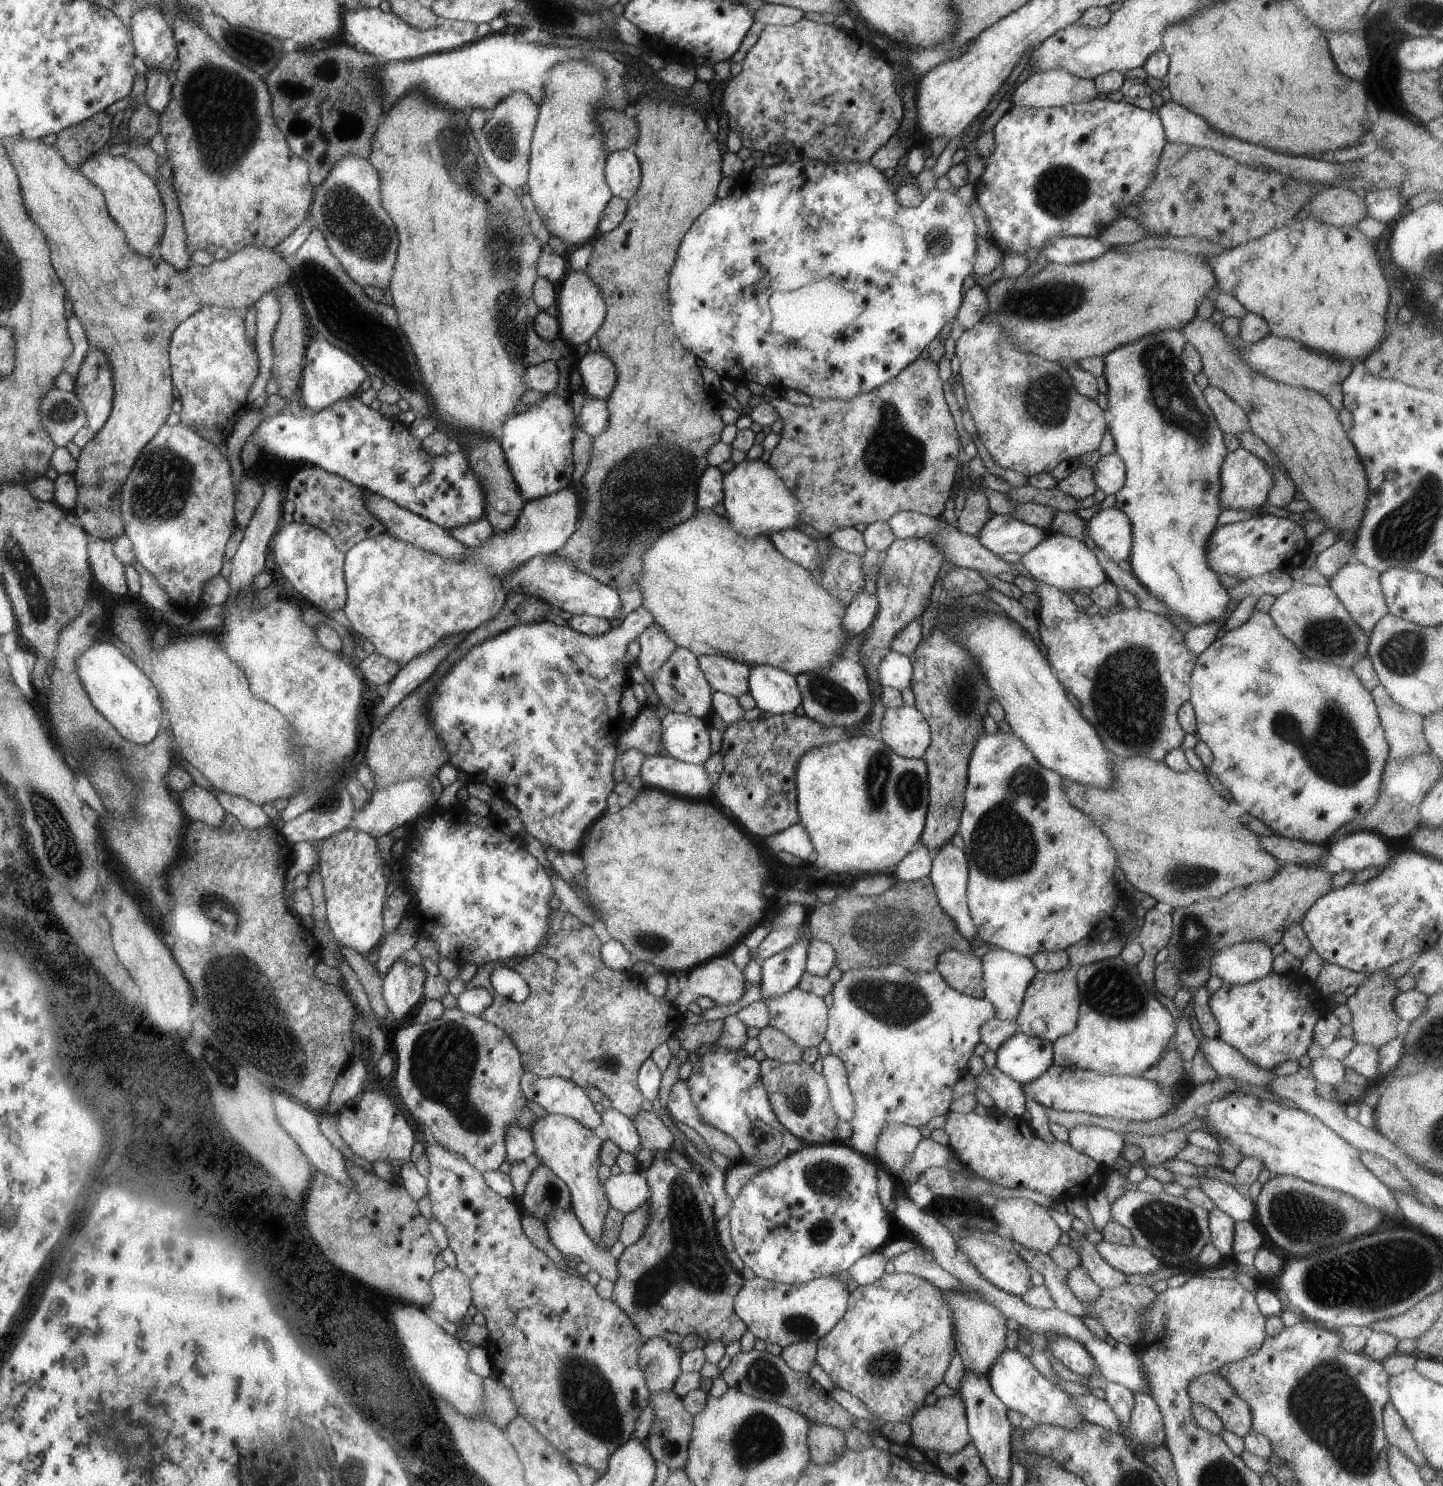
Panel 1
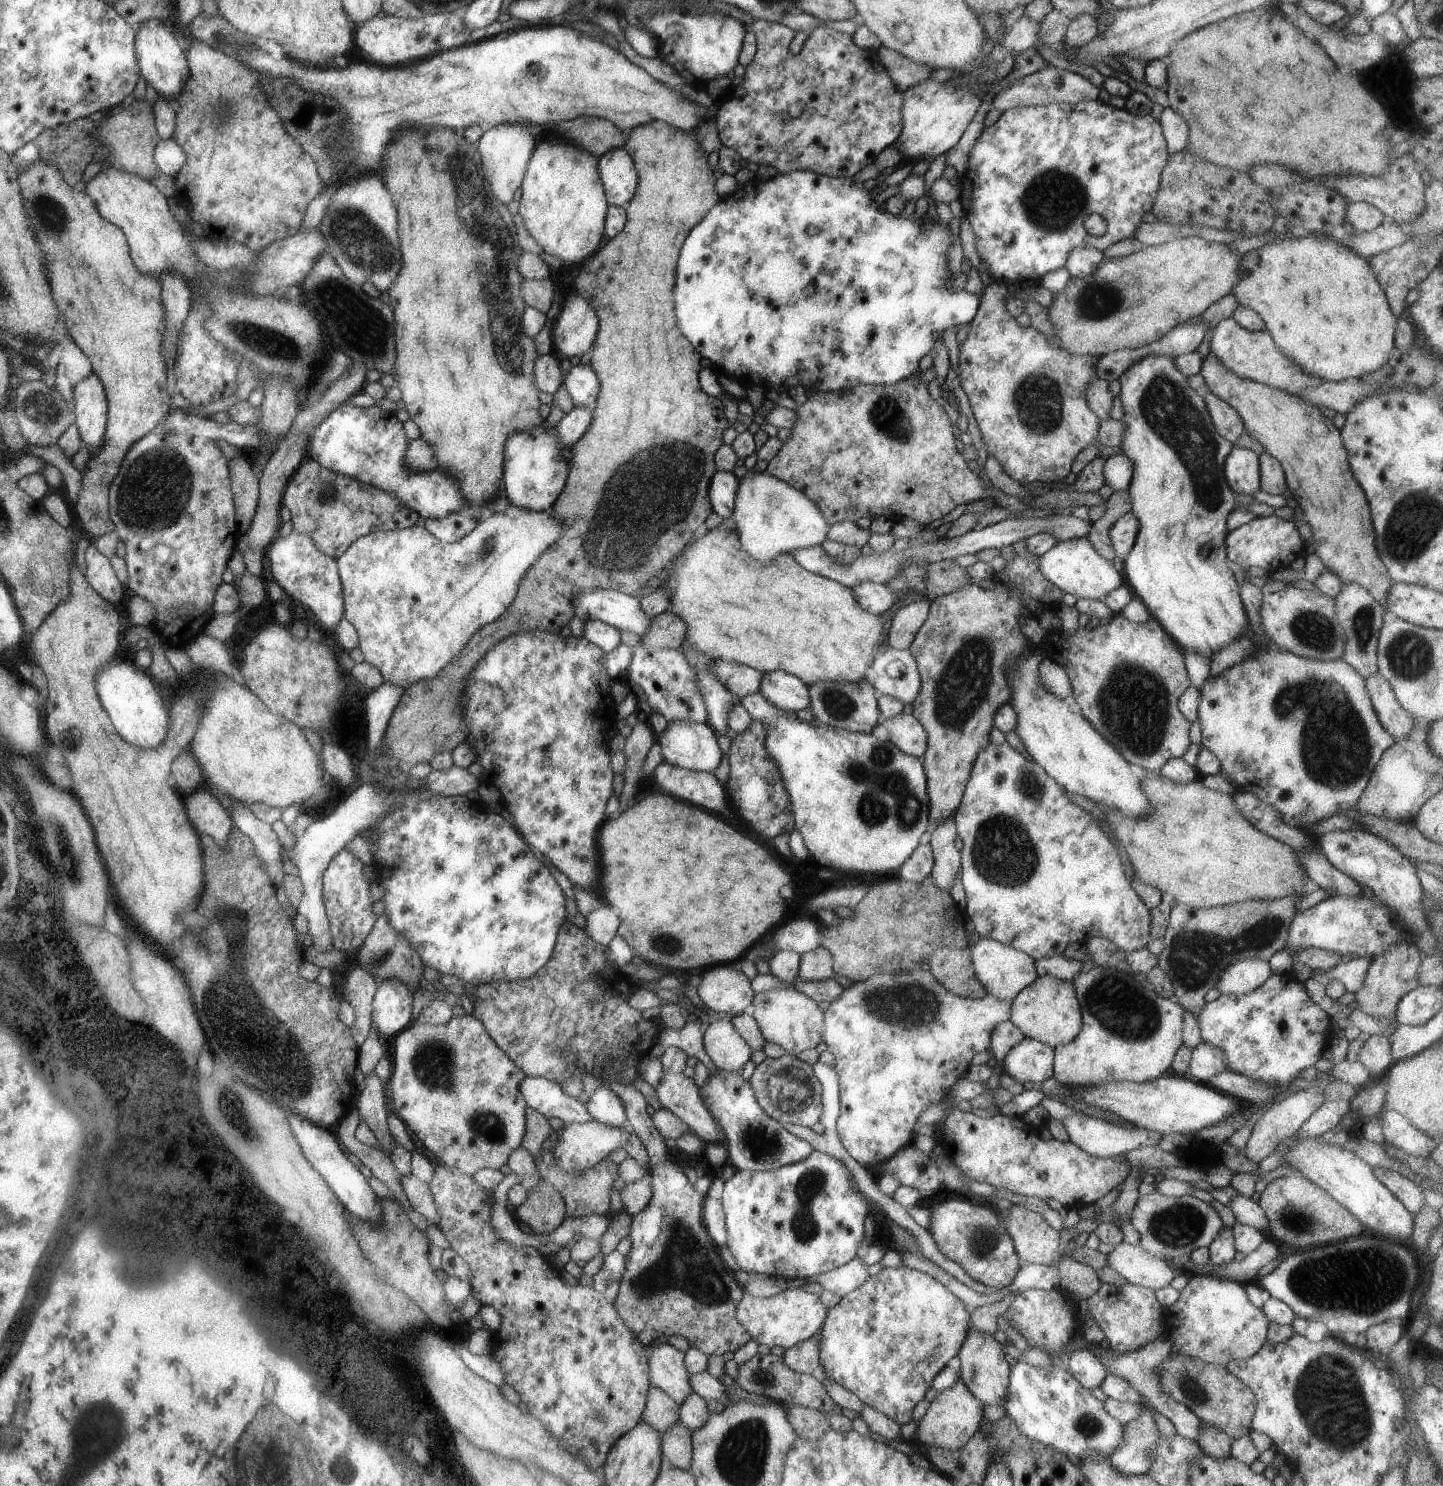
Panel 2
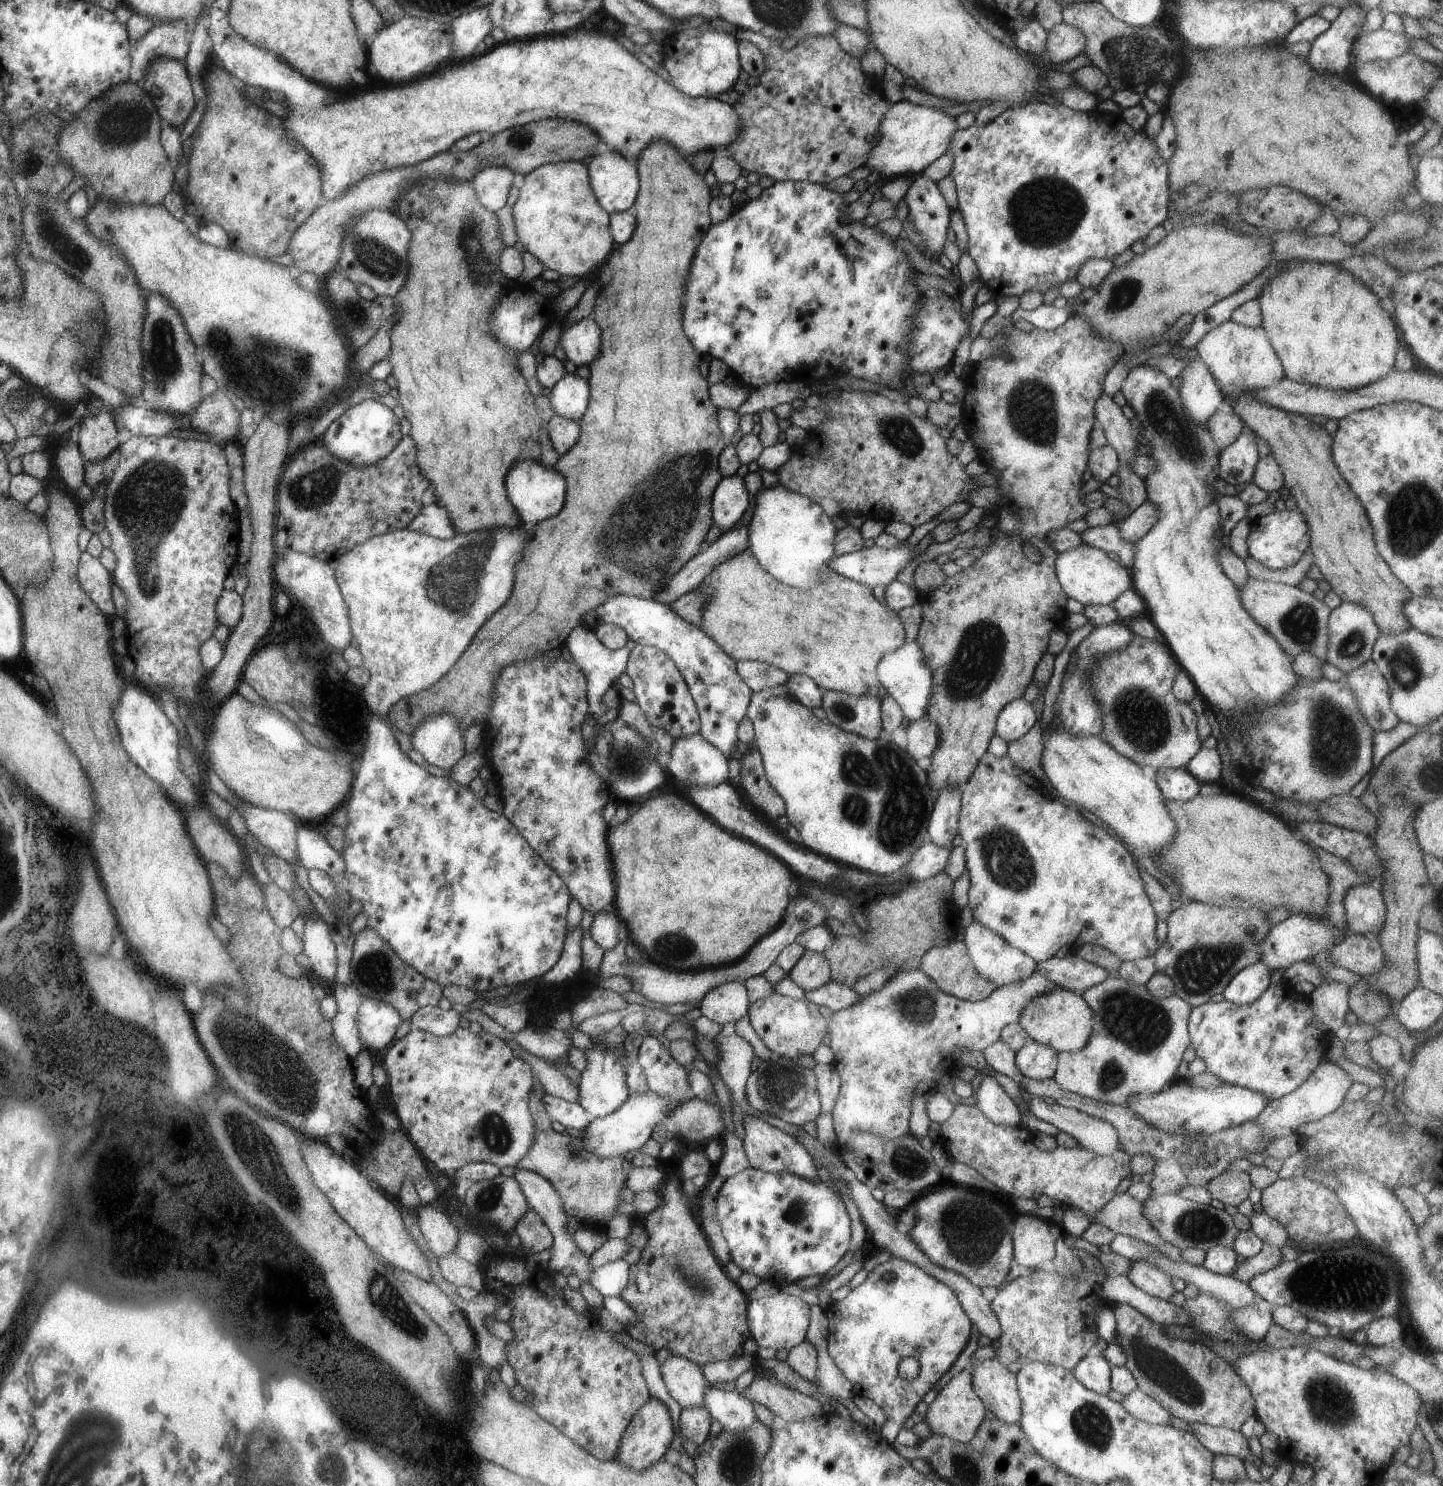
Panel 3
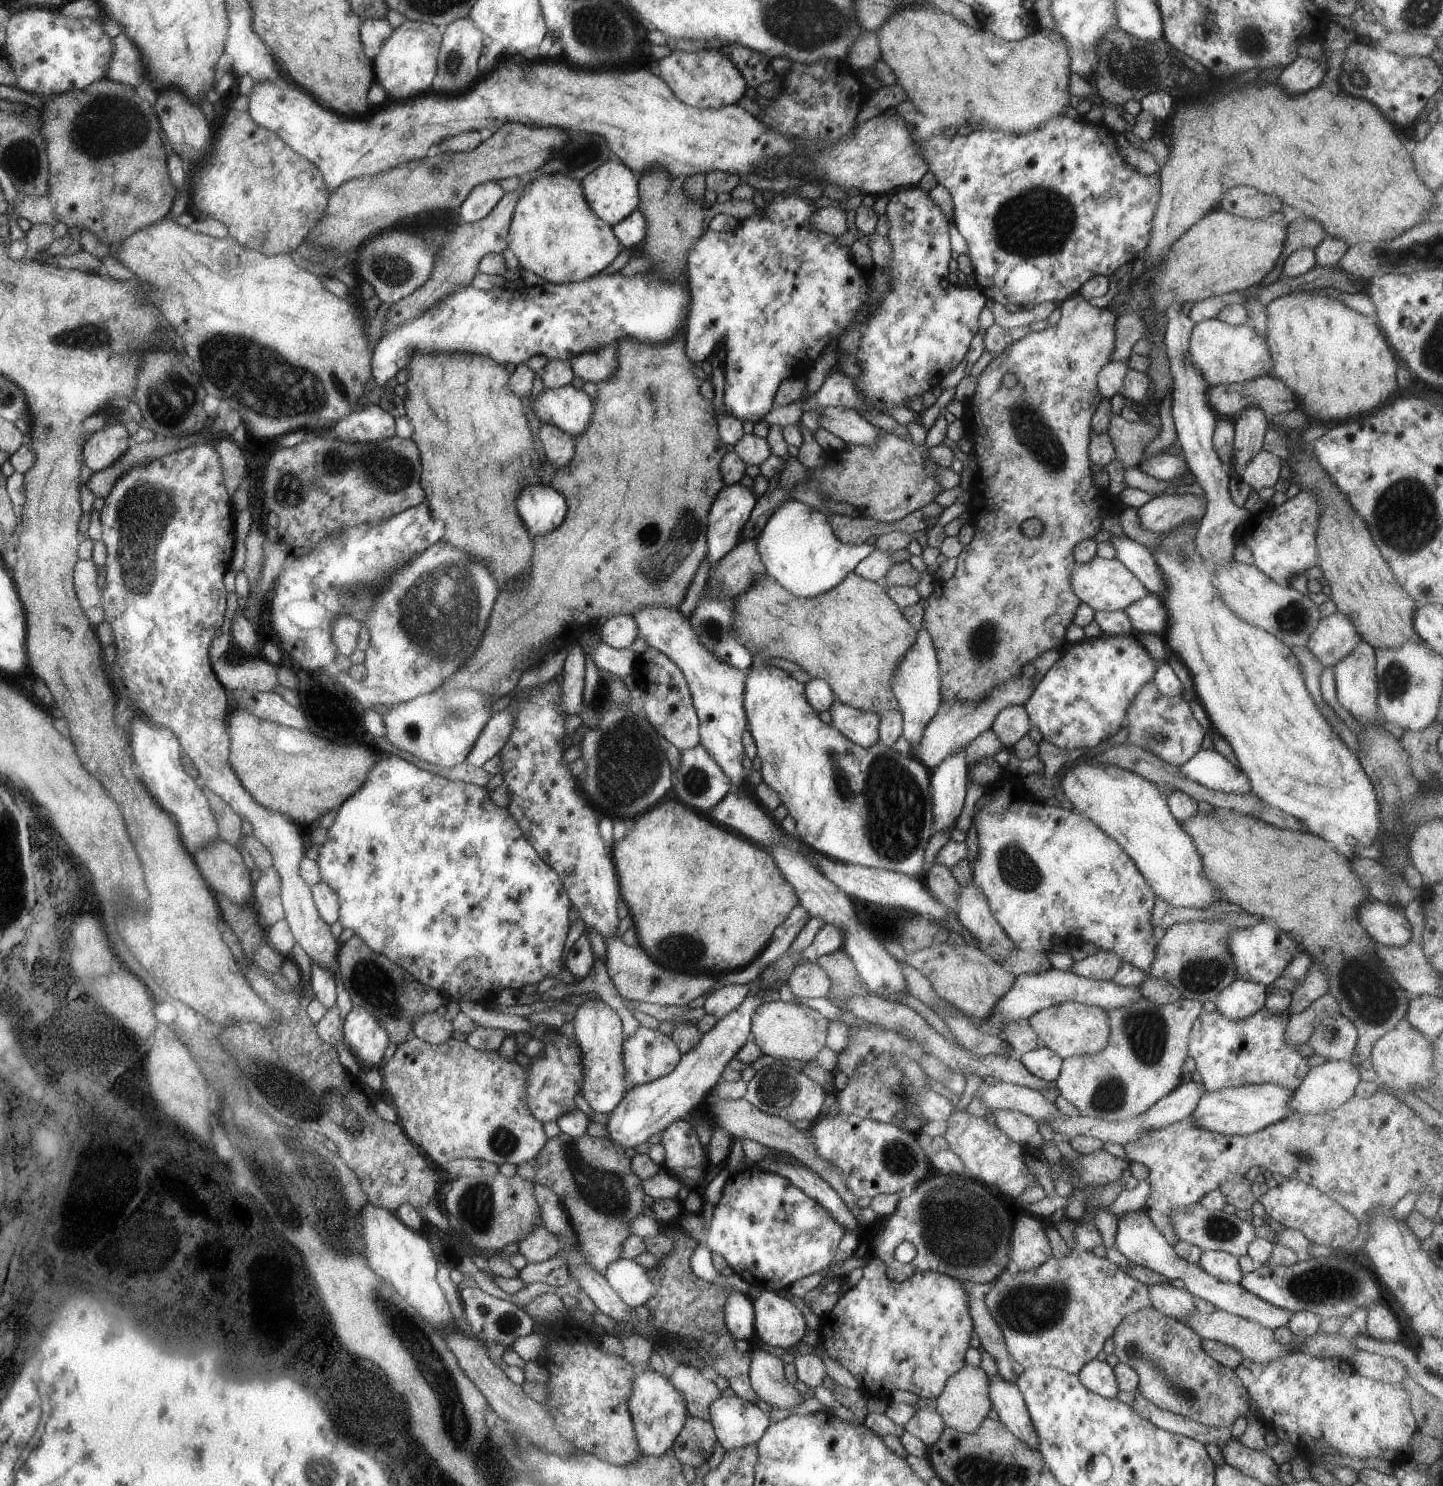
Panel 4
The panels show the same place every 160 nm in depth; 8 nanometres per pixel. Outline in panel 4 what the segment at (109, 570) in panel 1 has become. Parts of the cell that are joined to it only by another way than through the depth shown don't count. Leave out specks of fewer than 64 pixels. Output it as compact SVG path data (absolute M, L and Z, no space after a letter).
M80 560L74 569L75 591L82 603L83 610L97 626L105 620L106 611L103 609L102 588L98 586L98 568L92 560Z

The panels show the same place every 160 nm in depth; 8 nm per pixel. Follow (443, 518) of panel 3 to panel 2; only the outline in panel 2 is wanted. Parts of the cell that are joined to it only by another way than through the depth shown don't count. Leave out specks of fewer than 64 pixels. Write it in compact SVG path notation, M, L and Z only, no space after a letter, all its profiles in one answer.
M460 511L441 519L424 519L421 524L426 526L437 539L445 543L455 543L470 534L479 522L470 512Z

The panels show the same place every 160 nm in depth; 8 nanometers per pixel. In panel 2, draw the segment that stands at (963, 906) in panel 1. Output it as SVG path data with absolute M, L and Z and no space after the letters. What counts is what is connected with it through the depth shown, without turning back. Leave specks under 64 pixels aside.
M952 819L931 830L930 846L934 855L932 880L939 889L950 890L956 874L961 870L961 852L956 849L957 828Z

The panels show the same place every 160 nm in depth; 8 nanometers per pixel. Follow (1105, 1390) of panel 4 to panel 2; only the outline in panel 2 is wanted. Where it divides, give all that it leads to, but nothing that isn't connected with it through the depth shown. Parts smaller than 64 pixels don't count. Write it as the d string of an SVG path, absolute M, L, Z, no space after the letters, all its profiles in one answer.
M1078 1349L1065 1355L1068 1371L1085 1389L1100 1386L1108 1374L1101 1360L1088 1349Z

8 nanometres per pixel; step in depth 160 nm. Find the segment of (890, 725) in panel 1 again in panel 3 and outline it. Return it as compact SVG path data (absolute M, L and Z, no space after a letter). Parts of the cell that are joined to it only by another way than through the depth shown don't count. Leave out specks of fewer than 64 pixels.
M926 717L910 722L906 727L906 748L904 749L915 761L928 758L939 743L936 724Z

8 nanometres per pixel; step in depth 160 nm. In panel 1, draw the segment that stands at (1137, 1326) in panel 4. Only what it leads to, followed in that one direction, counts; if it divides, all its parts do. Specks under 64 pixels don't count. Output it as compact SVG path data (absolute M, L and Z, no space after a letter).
M1206 1373L1195 1378L1189 1386L1194 1403L1209 1406L1221 1418L1224 1428L1243 1437L1252 1431L1251 1410L1218 1373Z

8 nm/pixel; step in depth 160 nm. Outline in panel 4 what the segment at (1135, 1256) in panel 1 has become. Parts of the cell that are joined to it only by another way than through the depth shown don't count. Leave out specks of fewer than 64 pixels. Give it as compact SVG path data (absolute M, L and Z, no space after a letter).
M1169 1283L1150 1286L1153 1308L1165 1316L1179 1321L1198 1312L1193 1297L1185 1289L1178 1290Z

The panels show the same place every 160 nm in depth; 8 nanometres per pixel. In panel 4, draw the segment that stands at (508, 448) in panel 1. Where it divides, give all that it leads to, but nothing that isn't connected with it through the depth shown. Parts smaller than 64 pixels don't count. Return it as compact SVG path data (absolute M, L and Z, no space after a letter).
M540 483L528 486L527 489L520 492L520 519L526 524L532 539L535 536L544 536L544 534L550 534L554 530L559 529L566 520L567 511L566 499L551 485Z

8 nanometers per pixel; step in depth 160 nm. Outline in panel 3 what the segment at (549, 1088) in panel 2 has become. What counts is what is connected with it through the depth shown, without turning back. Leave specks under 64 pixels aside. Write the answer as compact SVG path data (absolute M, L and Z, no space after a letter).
M547 1096L544 1099L545 1111L550 1118L568 1128L574 1130L584 1130L590 1124L590 1114L588 1114L581 1104L570 1102L558 1097Z

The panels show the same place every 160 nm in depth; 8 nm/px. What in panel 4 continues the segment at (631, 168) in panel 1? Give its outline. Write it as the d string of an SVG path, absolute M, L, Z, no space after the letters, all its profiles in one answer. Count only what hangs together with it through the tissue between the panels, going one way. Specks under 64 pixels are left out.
M614 157L604 162L598 169L594 169L581 181L583 194L592 211L608 225L614 227L635 213L642 202L639 198L639 178L640 175L637 172L632 171L630 167L626 167Z

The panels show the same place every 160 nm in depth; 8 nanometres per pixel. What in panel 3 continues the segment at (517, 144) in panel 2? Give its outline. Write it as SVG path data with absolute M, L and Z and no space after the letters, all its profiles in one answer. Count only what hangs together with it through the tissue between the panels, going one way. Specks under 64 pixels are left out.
M490 163L480 169L473 178L479 201L488 210L496 212L506 205L510 188L514 186L516 171L508 165Z

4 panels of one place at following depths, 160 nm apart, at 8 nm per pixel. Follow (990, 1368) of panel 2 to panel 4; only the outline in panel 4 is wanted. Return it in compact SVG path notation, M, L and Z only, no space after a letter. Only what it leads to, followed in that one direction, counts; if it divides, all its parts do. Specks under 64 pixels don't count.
M992 1378L990 1400L992 1400L992 1407L1006 1429L1020 1442L1030 1446L1030 1450L1032 1448L1038 1450L1038 1446L1040 1446L1038 1434L1032 1426L1024 1398L1015 1382Z

